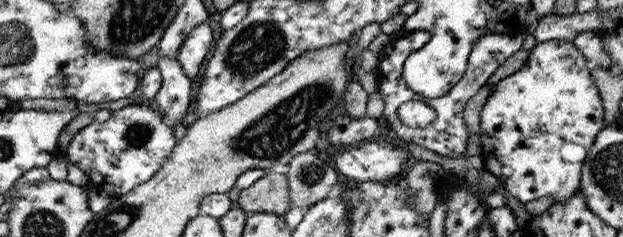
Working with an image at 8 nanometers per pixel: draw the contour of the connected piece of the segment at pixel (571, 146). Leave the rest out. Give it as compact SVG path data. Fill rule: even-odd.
M549 40L538 43L534 48L529 50L524 66L512 75L499 81L490 92L482 109L480 118L481 125L479 134L482 143L481 154L485 164L484 170L496 175L496 178L500 179L500 182L502 182L506 190L523 204L548 195L551 196L552 203L561 203L562 201L568 201L570 198L574 197L582 181L583 154L595 144L595 138L599 136L599 132L606 126L605 120L603 119L603 100L599 88L596 86L594 77L591 75L587 59L583 56L583 51L573 42L559 40Z

